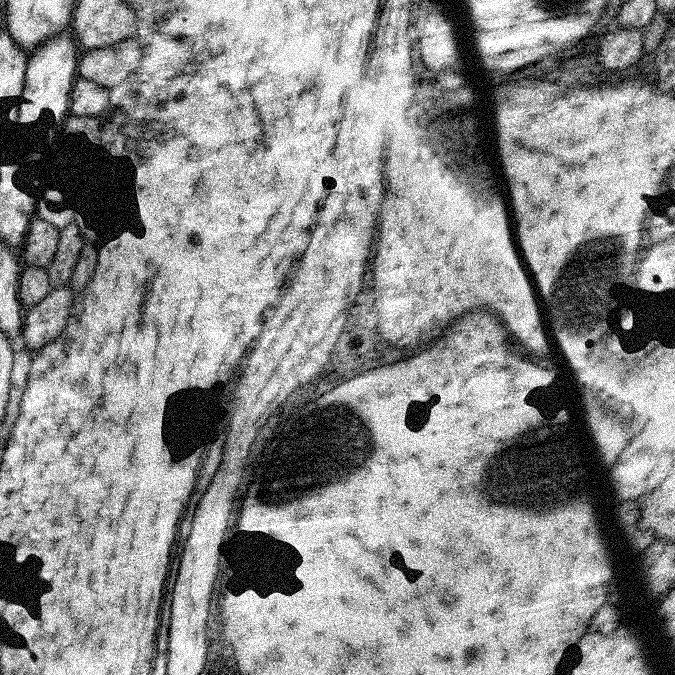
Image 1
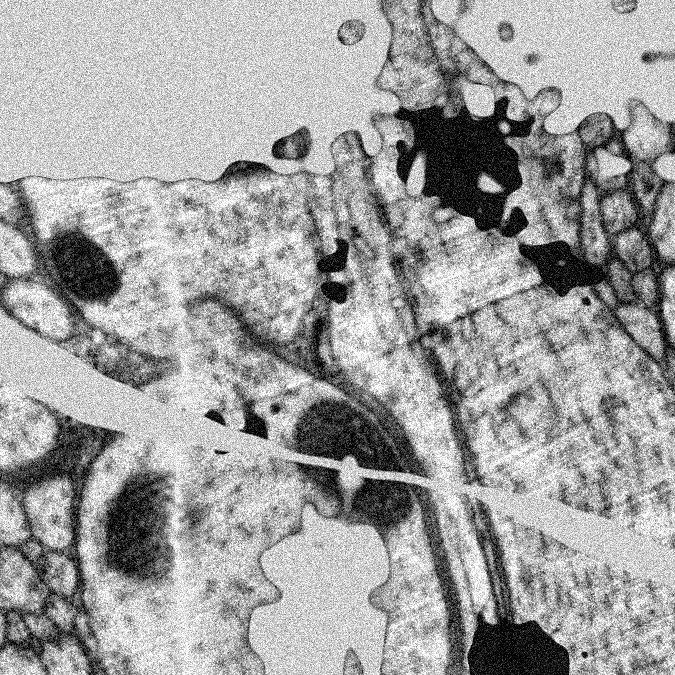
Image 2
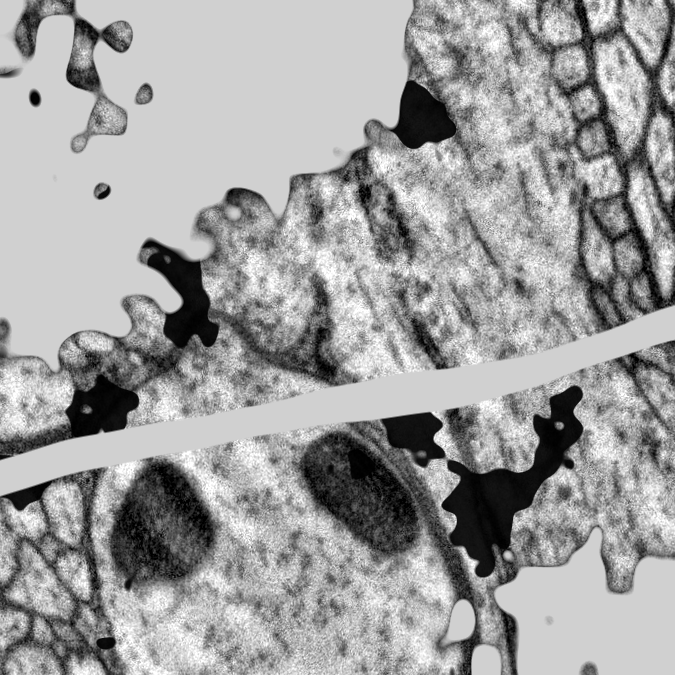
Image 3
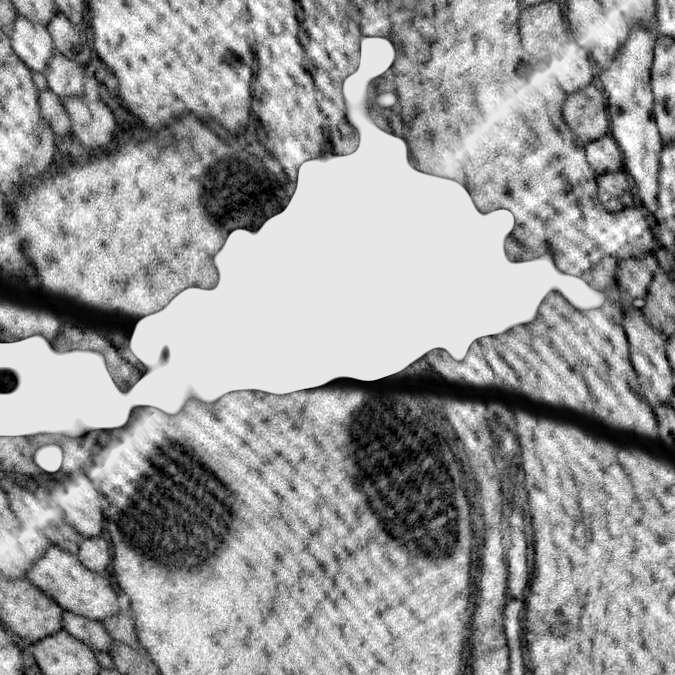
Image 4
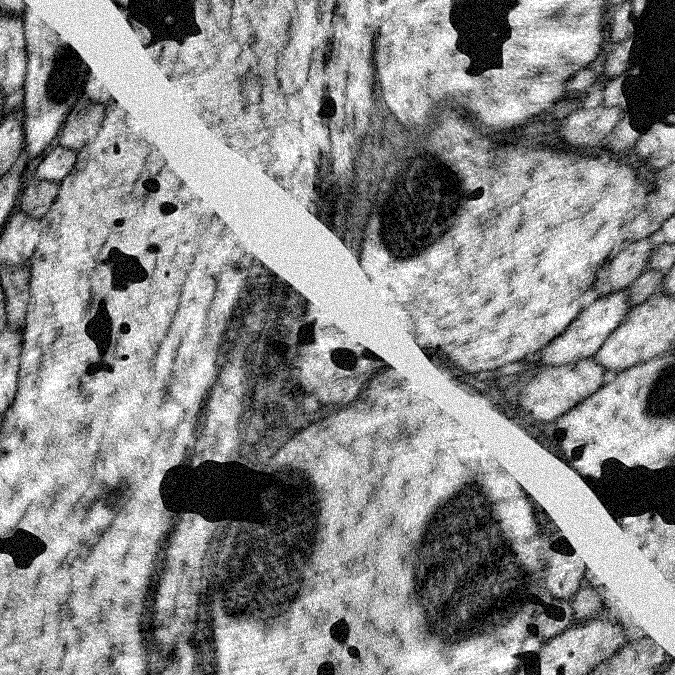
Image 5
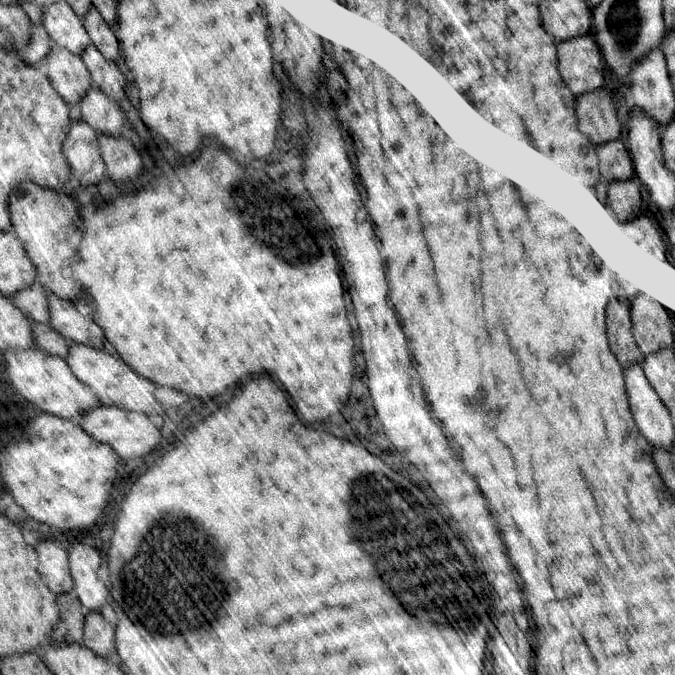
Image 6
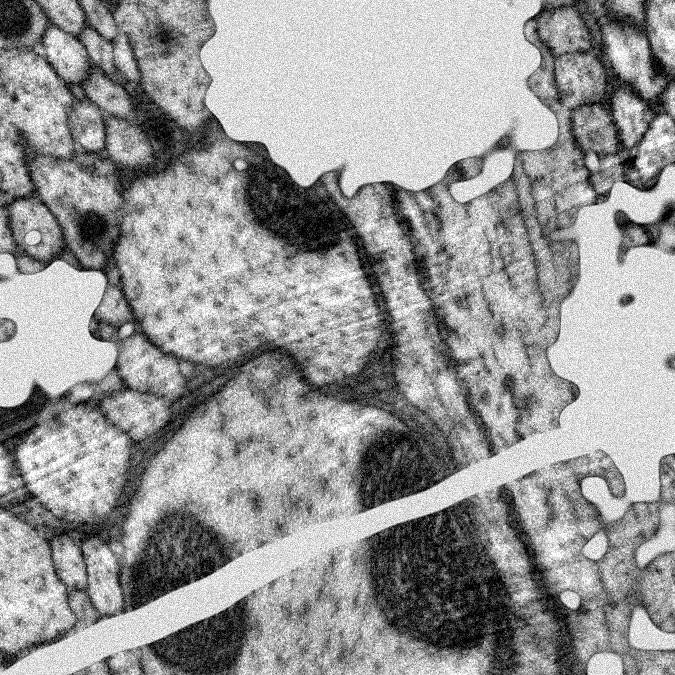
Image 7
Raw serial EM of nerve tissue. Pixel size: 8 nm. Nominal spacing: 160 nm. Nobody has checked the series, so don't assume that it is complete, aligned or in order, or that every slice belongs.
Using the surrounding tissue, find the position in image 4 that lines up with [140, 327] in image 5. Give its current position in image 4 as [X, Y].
[511, 338]

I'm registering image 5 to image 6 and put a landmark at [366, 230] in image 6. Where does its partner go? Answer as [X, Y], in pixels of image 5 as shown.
[321, 201]

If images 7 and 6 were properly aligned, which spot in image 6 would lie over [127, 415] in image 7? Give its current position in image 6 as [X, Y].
[131, 446]

